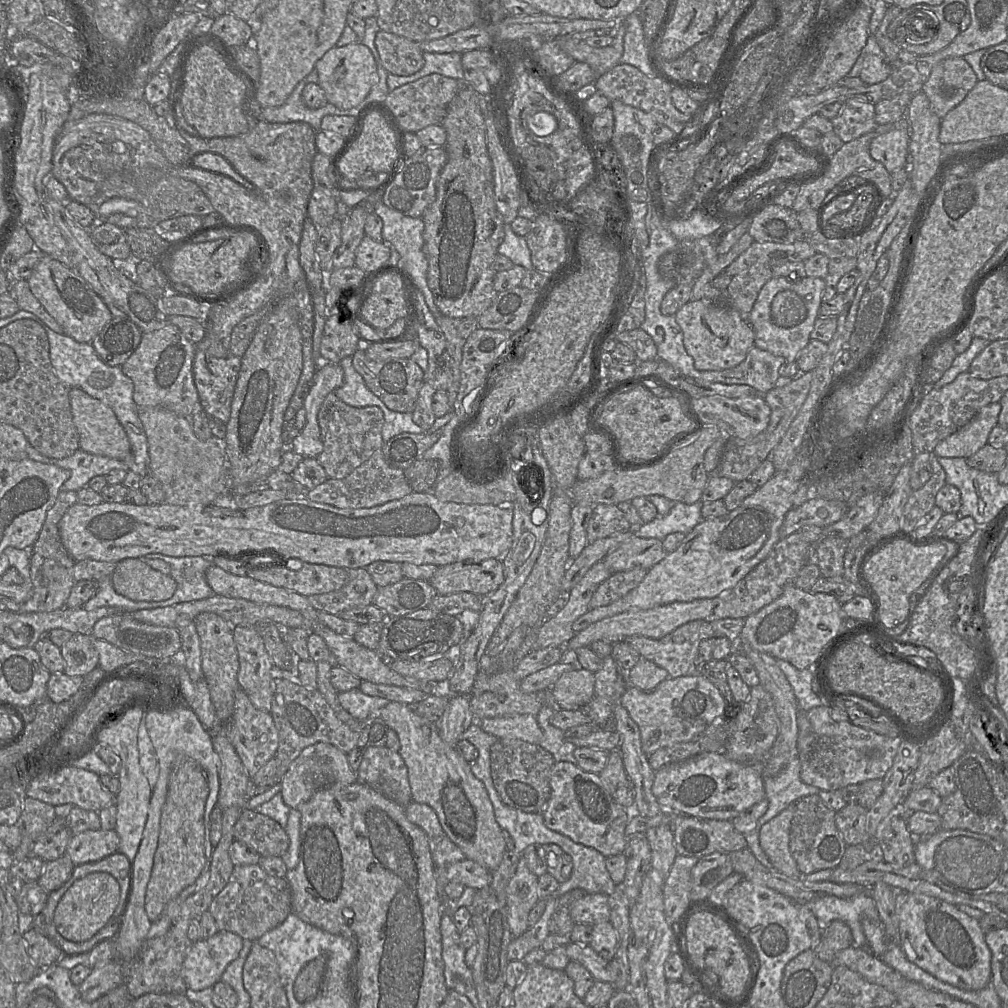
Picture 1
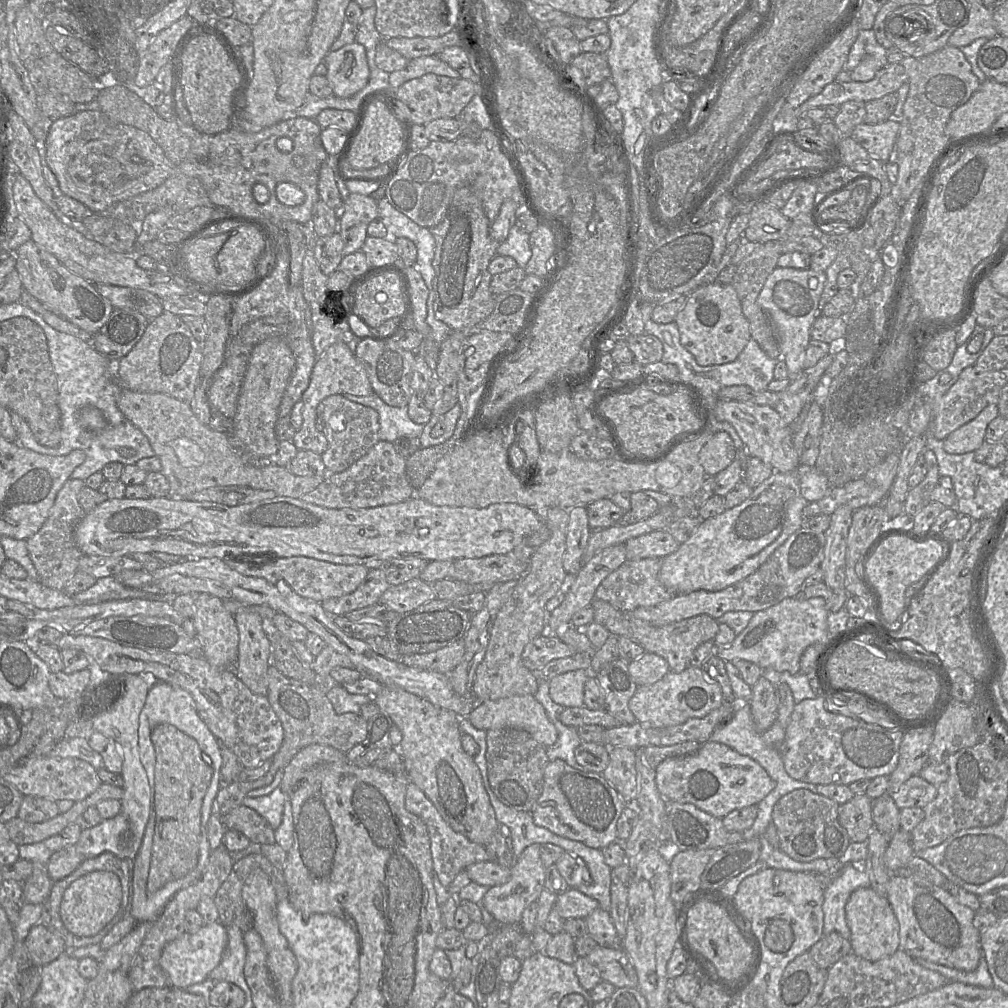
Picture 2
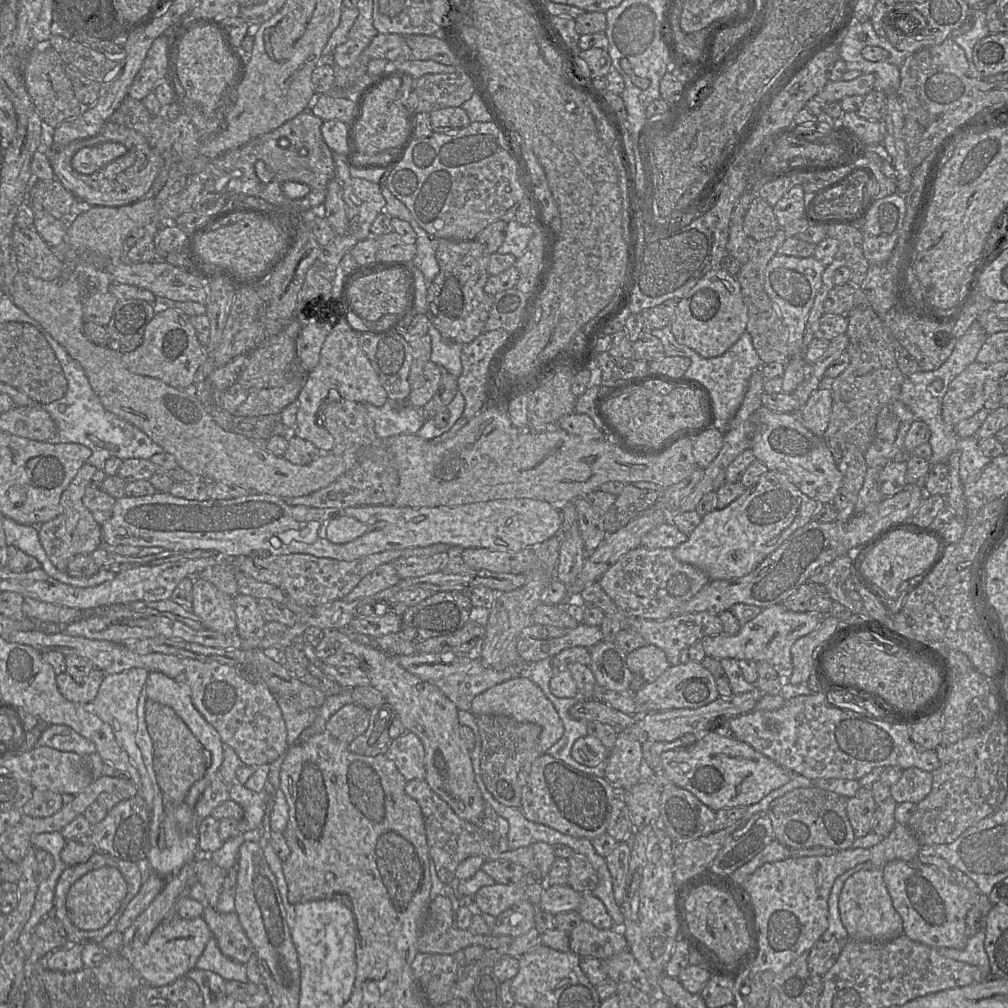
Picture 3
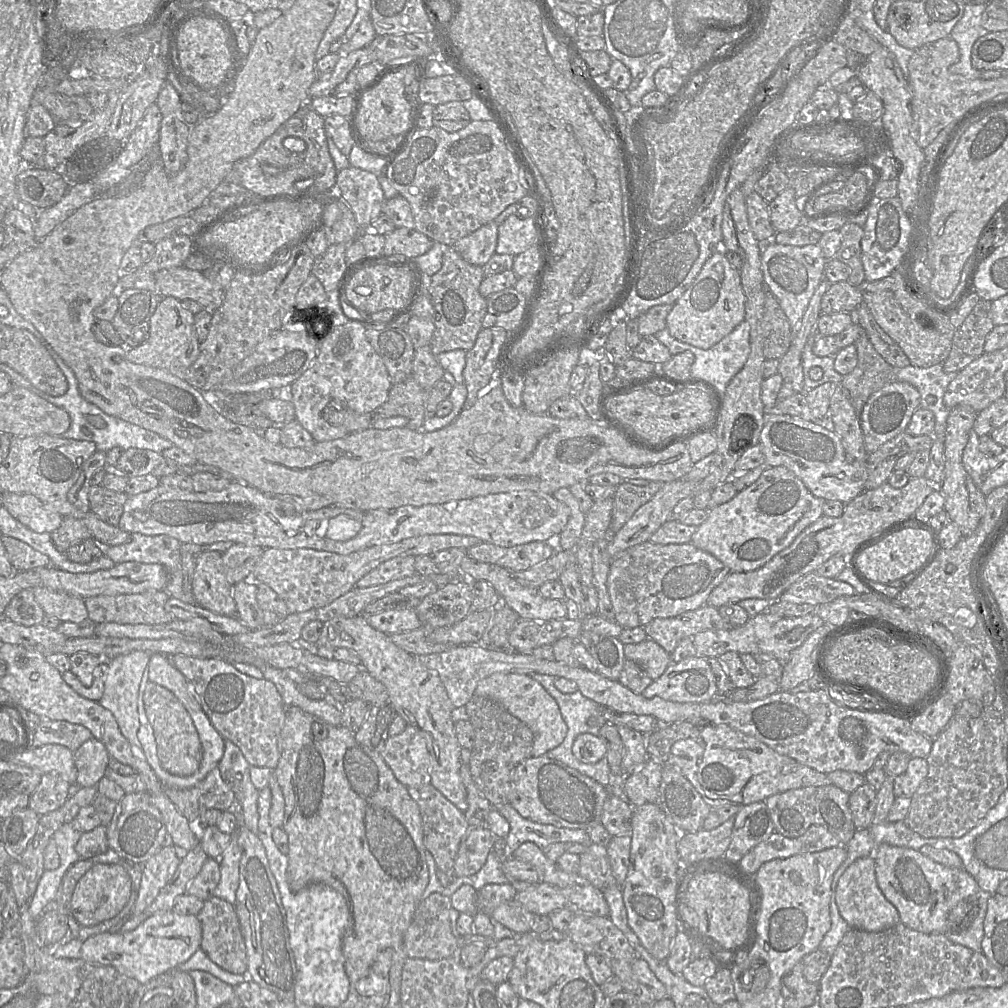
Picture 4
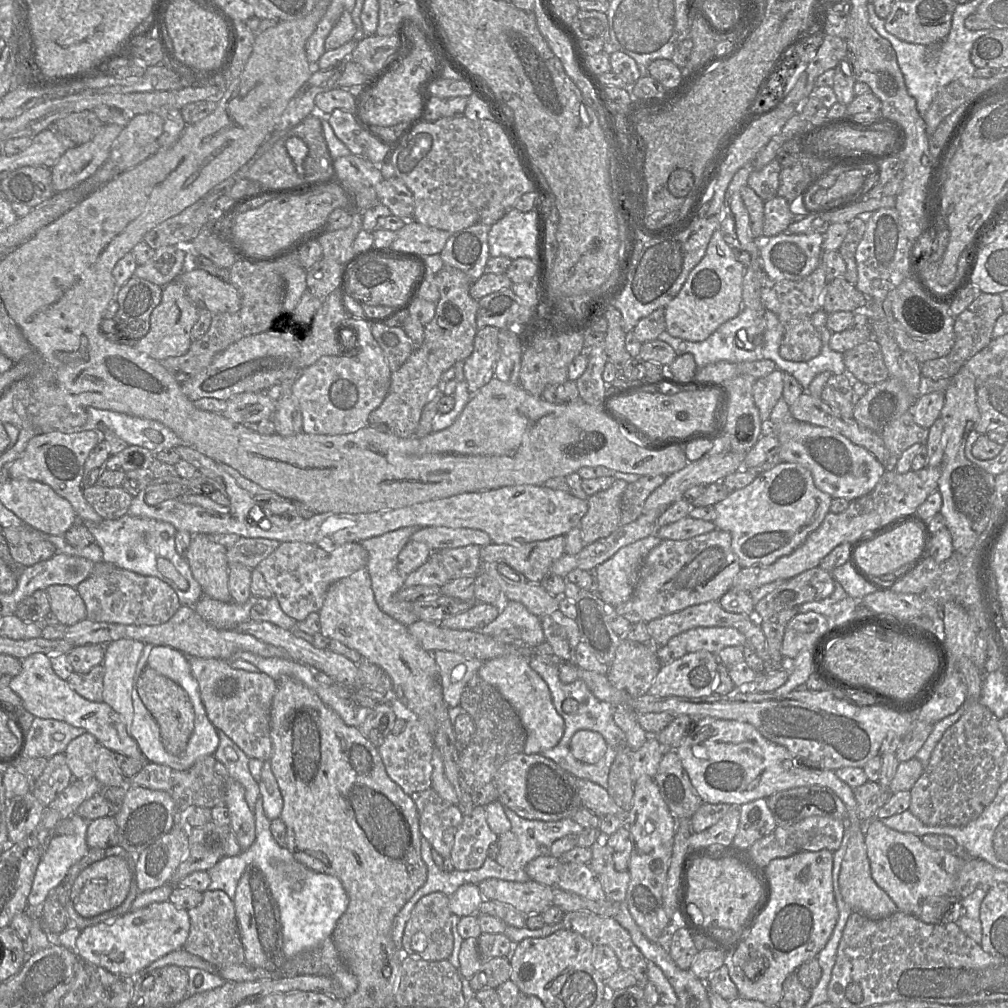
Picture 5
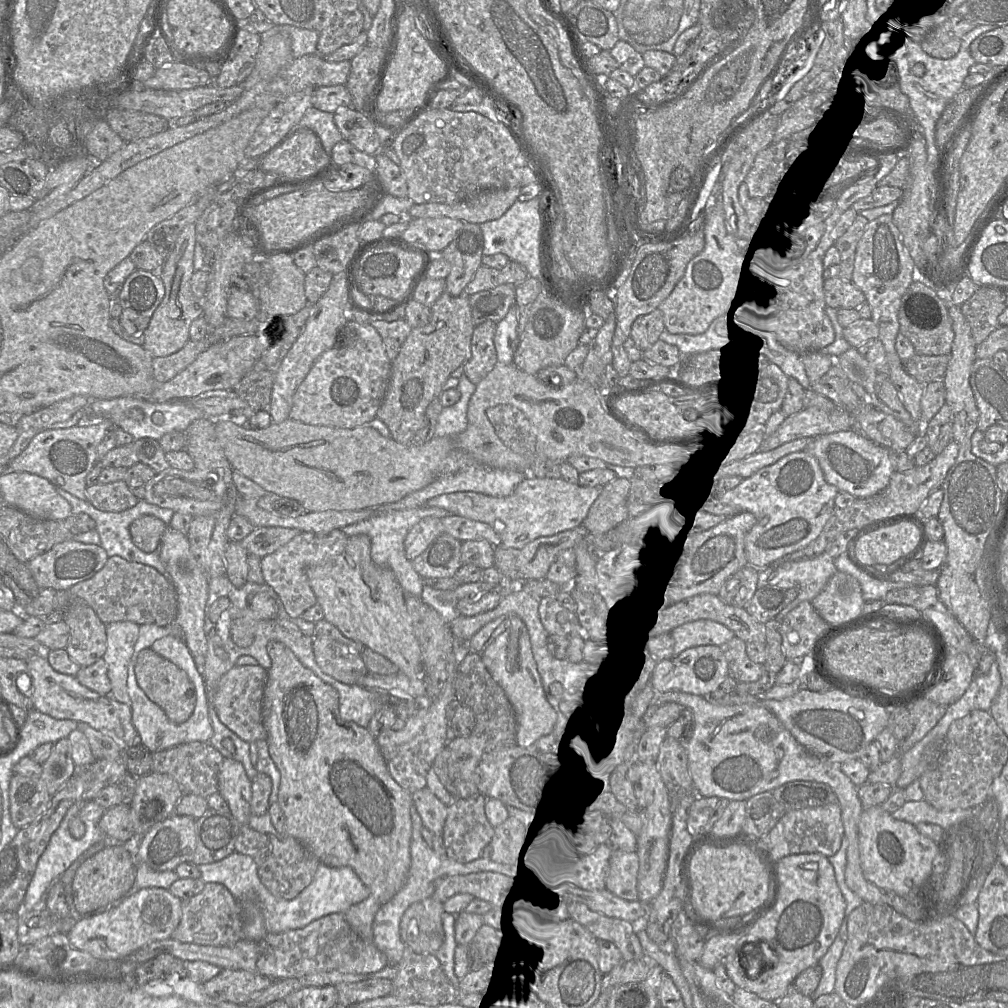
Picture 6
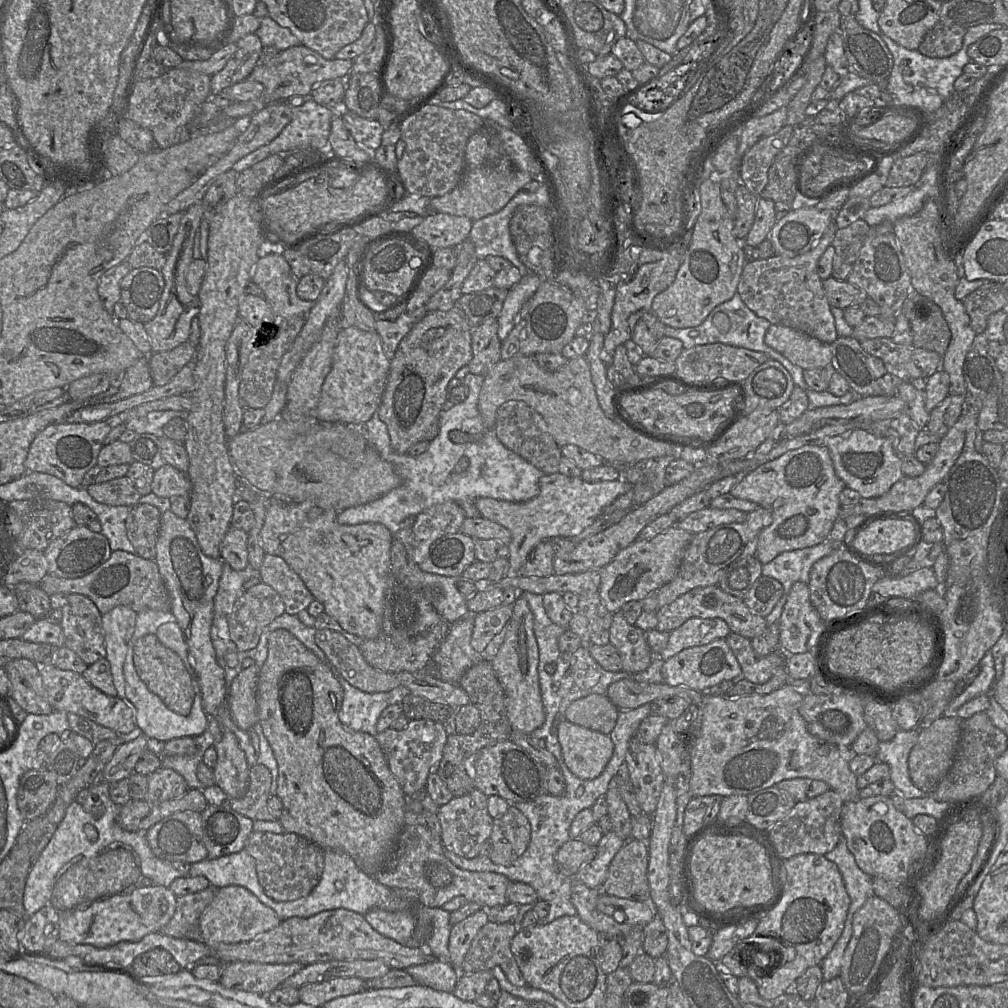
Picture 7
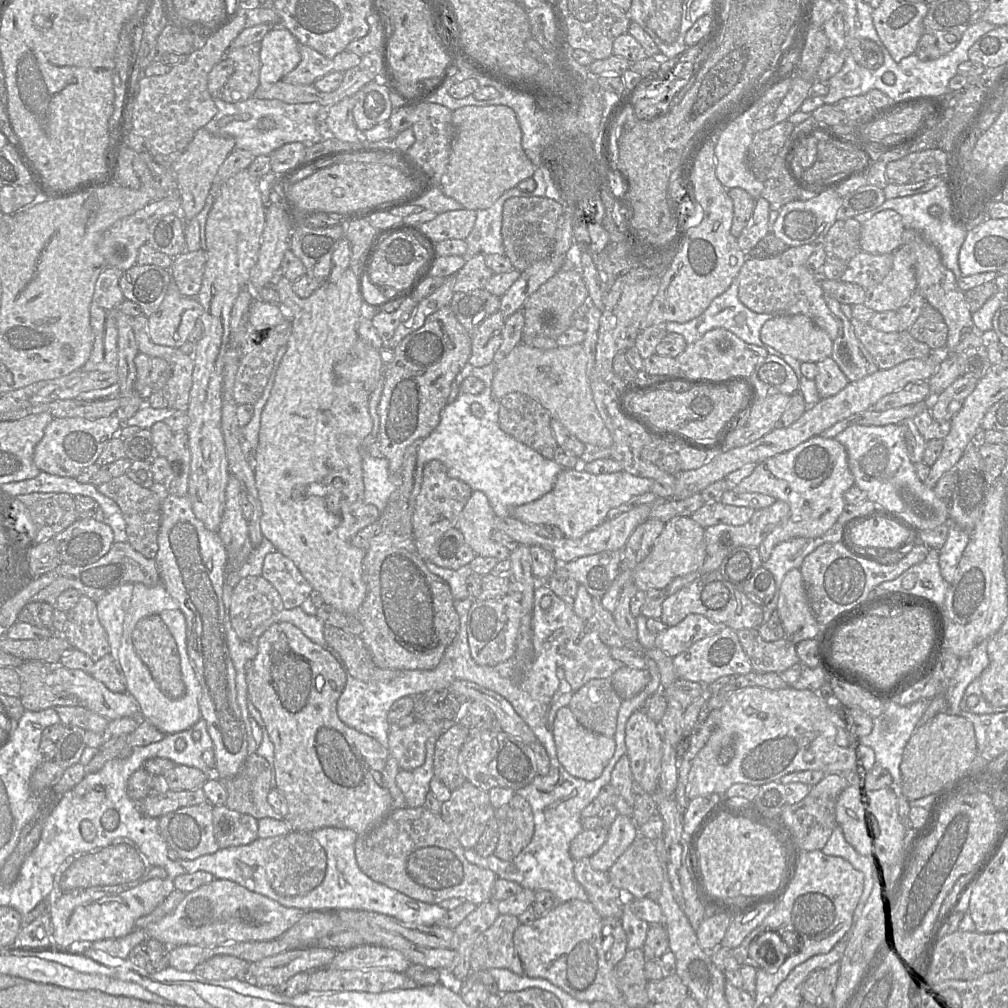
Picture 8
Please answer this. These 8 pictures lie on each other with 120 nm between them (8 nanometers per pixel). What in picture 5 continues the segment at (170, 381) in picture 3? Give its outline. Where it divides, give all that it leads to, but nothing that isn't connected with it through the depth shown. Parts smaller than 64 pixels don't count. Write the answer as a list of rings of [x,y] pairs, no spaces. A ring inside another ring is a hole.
[[[178,278],[174,279],[163,287],[162,300],[150,316],[150,329],[134,347],[157,361],[184,355],[193,341],[191,331],[199,318],[199,310],[189,300],[187,289]]]

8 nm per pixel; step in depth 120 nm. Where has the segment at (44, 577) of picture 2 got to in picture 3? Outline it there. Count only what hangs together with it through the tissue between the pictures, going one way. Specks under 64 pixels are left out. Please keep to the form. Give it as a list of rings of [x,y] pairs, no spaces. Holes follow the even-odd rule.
[[[84,463],[60,498],[60,514],[38,526],[39,541],[51,561],[59,571],[65,572],[69,561],[78,554],[91,554],[102,546],[101,525],[94,519],[92,513],[83,504],[86,487],[97,468]]]

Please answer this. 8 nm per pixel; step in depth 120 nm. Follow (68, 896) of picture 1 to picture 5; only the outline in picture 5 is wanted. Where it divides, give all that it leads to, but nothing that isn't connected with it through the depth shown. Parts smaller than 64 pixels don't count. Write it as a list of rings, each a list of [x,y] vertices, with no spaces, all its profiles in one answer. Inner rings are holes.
[[[109,856],[98,860],[82,870],[75,879],[71,889],[73,906],[85,918],[115,909],[126,899],[133,879],[133,870],[125,858]]]

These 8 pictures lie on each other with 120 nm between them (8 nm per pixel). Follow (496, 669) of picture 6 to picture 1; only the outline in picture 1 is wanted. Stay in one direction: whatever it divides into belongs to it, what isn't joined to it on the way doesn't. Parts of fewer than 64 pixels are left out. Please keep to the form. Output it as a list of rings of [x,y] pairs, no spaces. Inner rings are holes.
[[[529,714],[485,718],[478,724],[482,730],[498,738],[515,738],[538,744],[543,736],[537,718]]]

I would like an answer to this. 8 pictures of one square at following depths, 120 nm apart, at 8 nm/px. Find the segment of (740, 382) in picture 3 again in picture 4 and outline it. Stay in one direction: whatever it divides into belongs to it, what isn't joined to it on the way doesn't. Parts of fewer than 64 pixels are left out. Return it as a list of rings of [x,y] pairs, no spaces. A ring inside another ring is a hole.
[[[743,320],[732,332],[710,349],[701,349],[680,342],[671,336],[667,328],[657,332],[654,336],[668,348],[672,356],[685,351],[693,353],[695,360],[691,367],[690,377],[702,379],[709,383],[716,391],[721,404],[728,383],[743,368],[750,354],[750,325],[746,320]]]

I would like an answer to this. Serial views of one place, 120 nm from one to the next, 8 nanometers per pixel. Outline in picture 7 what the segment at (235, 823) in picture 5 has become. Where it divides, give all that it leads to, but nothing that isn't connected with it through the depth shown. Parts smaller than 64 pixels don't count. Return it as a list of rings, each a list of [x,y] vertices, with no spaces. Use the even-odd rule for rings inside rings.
[[[223,730],[214,747],[217,752],[217,763],[213,768],[215,784],[231,799],[243,797],[249,785],[250,767],[236,735]]]

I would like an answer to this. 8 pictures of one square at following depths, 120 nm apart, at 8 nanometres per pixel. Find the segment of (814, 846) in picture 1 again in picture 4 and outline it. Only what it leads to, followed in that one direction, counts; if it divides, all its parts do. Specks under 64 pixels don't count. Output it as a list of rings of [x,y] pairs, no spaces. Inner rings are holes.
[[[830,784],[819,787],[792,789],[766,799],[774,829],[787,838],[798,838],[805,834],[812,825],[821,825],[828,829],[840,841],[839,846],[846,846],[852,839],[856,828],[849,808],[849,795]]]

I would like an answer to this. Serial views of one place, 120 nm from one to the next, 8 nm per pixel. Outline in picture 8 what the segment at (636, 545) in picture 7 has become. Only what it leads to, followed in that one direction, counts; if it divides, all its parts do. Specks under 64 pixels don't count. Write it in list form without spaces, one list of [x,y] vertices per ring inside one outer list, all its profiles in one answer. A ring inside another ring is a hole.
[[[675,517],[665,526],[655,540],[649,554],[634,569],[619,570],[616,578],[600,598],[601,605],[613,614],[618,598],[625,584],[634,583],[641,591],[664,589],[675,578],[697,571],[706,558],[705,528],[691,517]]]

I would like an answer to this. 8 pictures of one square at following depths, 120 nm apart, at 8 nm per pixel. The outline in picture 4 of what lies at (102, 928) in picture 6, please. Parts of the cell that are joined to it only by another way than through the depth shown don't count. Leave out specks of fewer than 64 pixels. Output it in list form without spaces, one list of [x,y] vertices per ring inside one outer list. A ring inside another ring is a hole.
[[[172,909],[148,916],[132,931],[103,932],[90,936],[82,942],[81,958],[93,964],[113,966],[120,973],[145,984],[157,975],[187,961],[200,948],[201,940],[202,928],[198,918],[194,915],[179,914]]]

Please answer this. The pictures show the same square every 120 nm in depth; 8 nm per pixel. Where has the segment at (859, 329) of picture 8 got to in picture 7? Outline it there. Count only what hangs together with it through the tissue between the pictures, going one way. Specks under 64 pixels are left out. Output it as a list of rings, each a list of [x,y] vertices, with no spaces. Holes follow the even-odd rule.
[[[872,338],[859,341],[870,355],[880,358],[887,371],[899,381],[924,383],[939,369],[943,357],[935,351],[902,345],[892,338]]]

